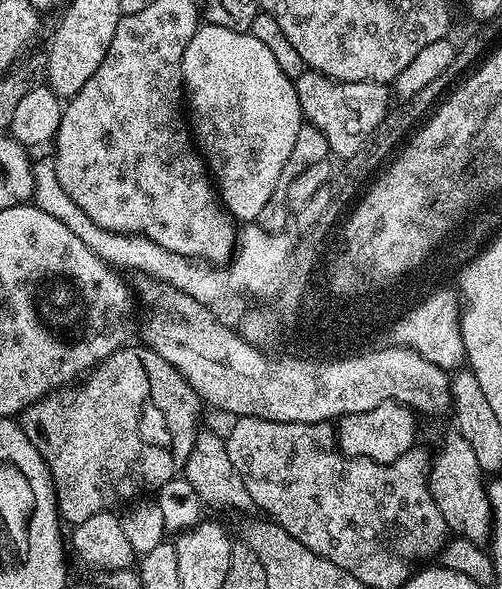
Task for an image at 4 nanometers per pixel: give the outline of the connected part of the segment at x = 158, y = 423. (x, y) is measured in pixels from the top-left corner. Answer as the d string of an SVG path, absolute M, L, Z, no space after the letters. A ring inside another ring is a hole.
M125 346L119 348L117 352L112 352L107 358L101 360L91 372L87 373L86 379L79 386L65 386L49 392L41 400L35 400L29 408L25 408L18 417L20 427L28 435L30 442L38 450L38 454L42 454L42 458L50 470L52 485L56 487L56 507L59 508L61 517L67 523L69 520L69 525L75 526L86 522L86 518L90 518L94 514L119 509L121 506L128 504L129 501L137 499L141 494L155 493L167 480L171 480L173 476L177 475L178 465L186 464L196 444L197 439L192 434L192 422L198 422L202 411L200 396L192 389L190 382L186 382L182 373L174 370L174 366L170 366L170 362L163 360L151 348L144 346L141 347L142 350L139 352L138 349L132 347Z

